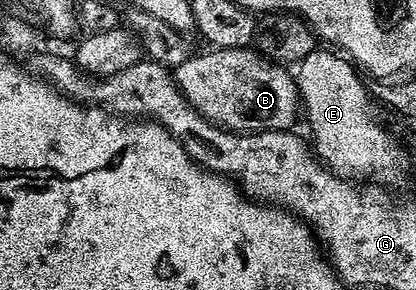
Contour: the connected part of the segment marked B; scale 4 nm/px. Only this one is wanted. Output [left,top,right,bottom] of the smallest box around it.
[173,47,300,132]

